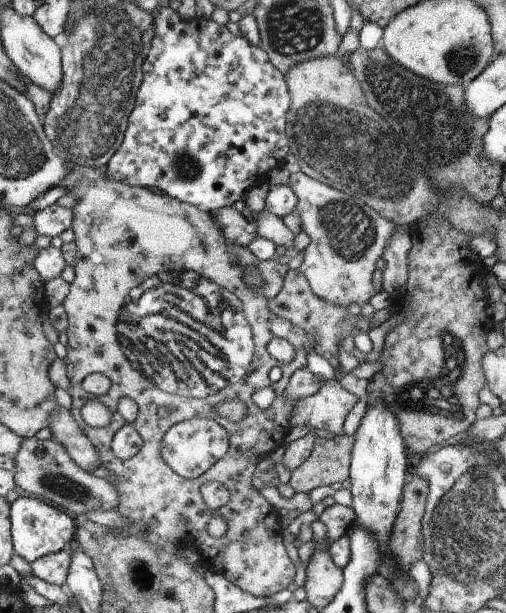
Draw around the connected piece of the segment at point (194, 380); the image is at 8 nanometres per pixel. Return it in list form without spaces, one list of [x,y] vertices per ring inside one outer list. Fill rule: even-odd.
[[[69,161],[66,164],[66,174],[63,176],[63,179],[60,182],[56,183],[56,186],[59,188],[65,188],[67,194],[73,194],[75,197],[75,206],[71,208],[72,210],[72,220],[71,220],[71,231],[73,231],[73,242],[76,247],[76,256],[74,259],[74,264],[72,265],[73,271],[75,273],[75,278],[69,284],[67,297],[62,301],[63,309],[65,309],[65,314],[67,315],[67,345],[66,348],[66,356],[63,358],[65,364],[65,371],[67,379],[70,383],[70,388],[67,390],[67,393],[71,397],[71,408],[68,412],[71,414],[71,417],[74,419],[74,422],[78,425],[78,428],[81,430],[81,433],[88,439],[88,442],[95,448],[96,452],[99,456],[98,466],[106,468],[110,470],[115,479],[112,480],[112,483],[115,486],[116,492],[118,493],[118,506],[113,509],[117,511],[119,514],[123,514],[129,520],[131,520],[131,526],[122,527],[122,528],[113,528],[112,533],[125,533],[126,535],[132,535],[133,537],[139,537],[143,541],[149,542],[151,545],[157,546],[159,549],[162,549],[167,543],[172,543],[173,539],[178,539],[178,543],[183,546],[183,548],[191,548],[197,551],[199,555],[199,561],[205,568],[209,571],[214,571],[215,573],[220,573],[228,582],[237,586],[241,591],[247,592],[255,597],[269,597],[271,595],[275,595],[279,593],[281,590],[287,588],[294,575],[295,568],[291,563],[291,560],[287,557],[287,552],[285,552],[285,546],[282,546],[282,534],[281,534],[281,526],[271,526],[273,522],[269,522],[271,520],[271,510],[273,507],[267,503],[267,500],[259,494],[258,491],[251,486],[252,476],[255,476],[257,473],[256,465],[264,458],[273,457],[273,451],[279,448],[281,442],[283,442],[287,433],[290,430],[290,413],[294,408],[295,402],[297,400],[291,402],[286,401],[283,397],[285,386],[285,379],[289,377],[294,371],[305,369],[307,363],[307,354],[310,352],[310,343],[308,342],[306,335],[303,330],[300,330],[298,327],[292,326],[286,319],[282,317],[277,317],[273,315],[268,310],[268,301],[273,299],[277,292],[281,289],[282,281],[284,275],[287,273],[288,266],[286,264],[279,264],[275,260],[265,260],[259,261],[246,247],[239,247],[234,243],[229,243],[221,234],[220,229],[215,223],[214,218],[211,213],[204,212],[203,210],[198,209],[195,206],[189,205],[188,203],[183,203],[177,201],[176,199],[167,197],[165,194],[155,194],[155,192],[150,192],[147,188],[133,187],[127,184],[124,184],[120,181],[115,181],[114,179],[109,179],[106,177],[105,167],[87,167],[82,165],[75,165]],[[231,256],[236,256],[236,262],[229,262],[229,258]],[[252,267],[258,271],[260,280],[262,284],[254,289],[250,287],[244,282],[244,271],[248,268]],[[167,286],[171,290],[169,292],[173,292],[172,294],[177,295],[179,297],[172,297],[170,295],[170,300],[167,302],[167,298],[163,296],[165,292],[167,292]],[[191,288],[196,288],[197,296],[195,296],[192,292],[186,290]],[[279,338],[287,340],[292,345],[294,356],[292,357],[292,362],[287,365],[283,365],[279,363],[277,360],[271,359],[271,356],[266,352],[266,345],[273,339]],[[273,367],[279,367],[279,369],[283,372],[283,379],[280,382],[275,384],[271,383],[268,378],[269,371]],[[91,372],[99,372],[99,374],[103,374],[103,376],[107,376],[109,378],[109,382],[111,382],[111,386],[109,386],[109,390],[107,390],[107,394],[105,396],[92,396],[83,393],[80,389],[79,382],[83,380],[83,376],[87,376],[87,374],[91,374]],[[265,386],[270,386],[275,392],[275,399],[271,402],[271,405],[266,410],[260,410],[257,408],[253,402],[251,402],[250,397],[252,393],[256,392],[258,389],[261,389]],[[167,394],[176,394],[183,395],[186,397],[205,397],[207,403],[213,403],[215,405],[222,404],[225,400],[230,401],[232,399],[239,399],[241,402],[245,403],[247,407],[247,417],[245,417],[237,424],[221,424],[224,430],[227,430],[228,435],[228,450],[227,453],[221,458],[218,462],[215,462],[204,474],[201,474],[198,478],[192,480],[184,480],[180,478],[178,475],[175,475],[168,467],[167,464],[162,460],[161,453],[161,442],[164,436],[164,433],[172,426],[175,425],[175,422],[179,422],[179,416],[175,416],[175,408],[173,408],[173,402],[169,402],[167,400]],[[121,396],[128,397],[132,399],[136,403],[136,416],[135,419],[131,422],[133,429],[139,434],[139,437],[142,441],[142,446],[140,450],[135,454],[132,458],[127,459],[126,461],[119,461],[117,458],[113,457],[113,454],[110,450],[110,443],[112,442],[112,437],[115,435],[115,432],[124,426],[125,420],[117,413],[116,405],[118,399]],[[89,400],[97,400],[99,403],[102,403],[111,413],[112,418],[110,424],[107,424],[105,428],[96,428],[89,427],[87,424],[83,423],[83,420],[80,416],[80,409],[87,403]],[[159,409],[166,409],[168,416],[165,416],[162,419],[158,419],[157,414]],[[214,481],[218,484],[221,484],[229,494],[228,502],[223,508],[219,508],[219,513],[221,518],[227,524],[227,531],[224,536],[221,538],[211,538],[206,532],[206,525],[210,518],[211,509],[209,509],[202,500],[202,497],[199,493],[199,488],[205,484],[205,482]]]

